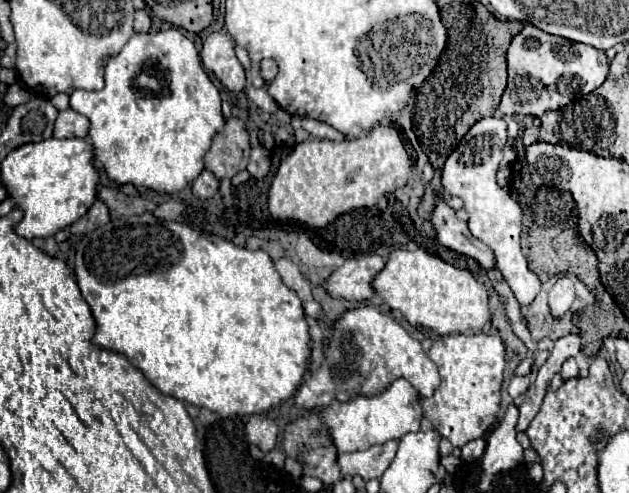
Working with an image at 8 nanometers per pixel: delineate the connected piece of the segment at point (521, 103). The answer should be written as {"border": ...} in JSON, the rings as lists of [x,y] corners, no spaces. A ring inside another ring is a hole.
{"border":[[[527,23],[513,37],[507,49],[507,67],[509,83],[499,103],[499,111],[503,115],[523,113],[541,117],[547,111],[557,111],[569,105],[573,99],[599,89],[609,75],[609,59],[603,51],[549,35],[531,23]]]}

